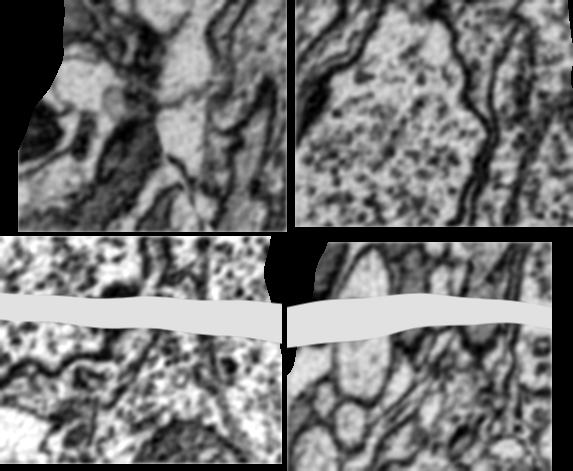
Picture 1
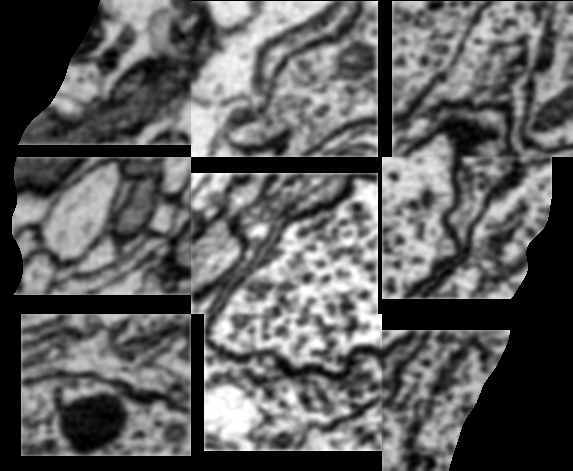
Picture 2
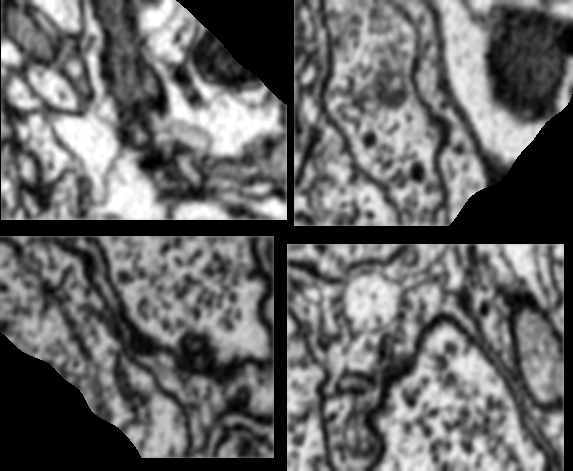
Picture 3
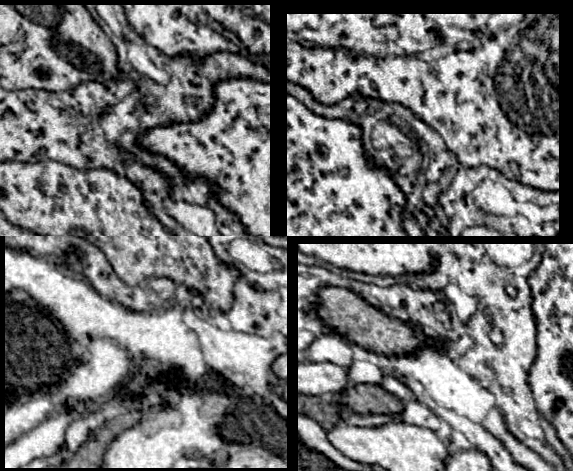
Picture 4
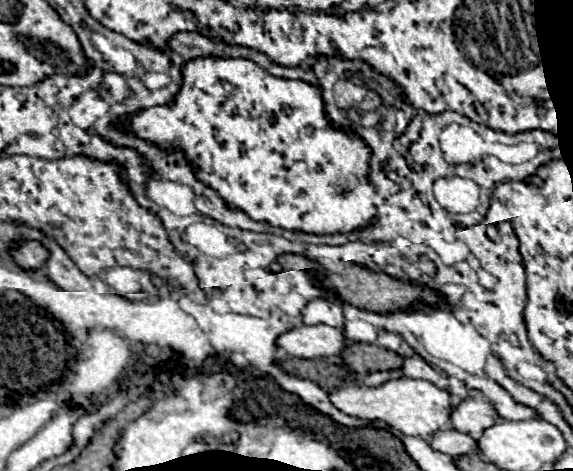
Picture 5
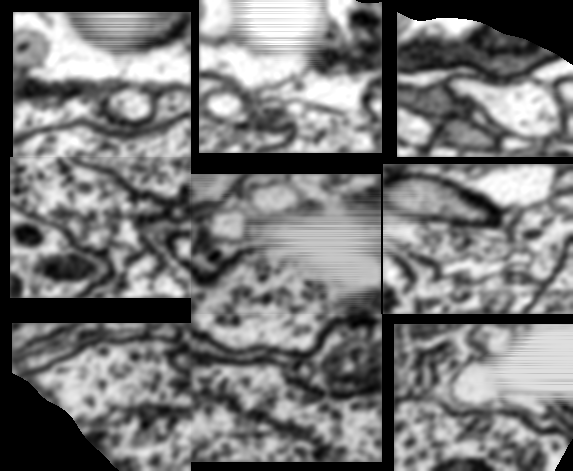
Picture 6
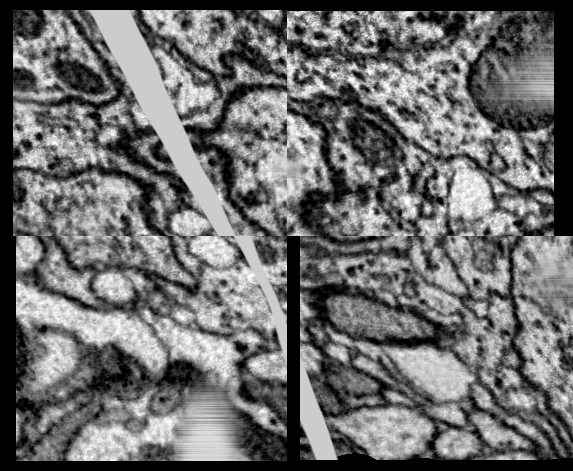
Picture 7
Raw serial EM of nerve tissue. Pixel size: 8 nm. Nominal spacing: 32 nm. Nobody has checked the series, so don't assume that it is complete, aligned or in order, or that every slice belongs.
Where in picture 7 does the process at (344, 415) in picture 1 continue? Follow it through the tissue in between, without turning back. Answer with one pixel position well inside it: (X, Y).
(458, 445)

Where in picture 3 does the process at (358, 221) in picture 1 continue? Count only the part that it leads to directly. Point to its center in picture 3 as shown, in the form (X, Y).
(461, 470)

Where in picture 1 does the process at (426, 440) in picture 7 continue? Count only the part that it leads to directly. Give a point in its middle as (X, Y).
(364, 354)

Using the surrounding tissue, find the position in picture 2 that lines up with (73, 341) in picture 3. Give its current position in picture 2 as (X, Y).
(476, 343)

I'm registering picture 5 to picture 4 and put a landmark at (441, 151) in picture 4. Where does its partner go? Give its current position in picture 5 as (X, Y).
(405, 100)

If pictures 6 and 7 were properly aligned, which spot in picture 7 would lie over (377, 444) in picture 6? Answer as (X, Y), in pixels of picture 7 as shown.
(430, 83)

